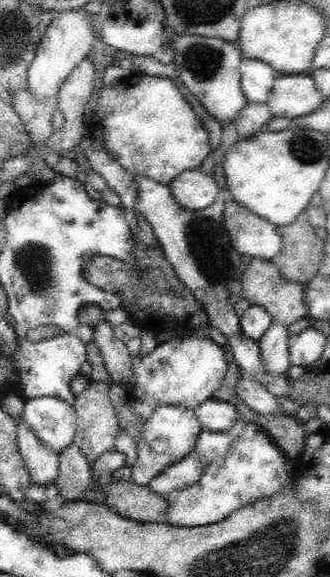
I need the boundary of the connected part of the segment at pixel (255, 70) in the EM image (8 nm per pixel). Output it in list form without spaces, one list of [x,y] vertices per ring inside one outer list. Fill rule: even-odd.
[[[243,58],[240,62],[241,88],[249,102],[267,102],[278,75],[267,63]]]

